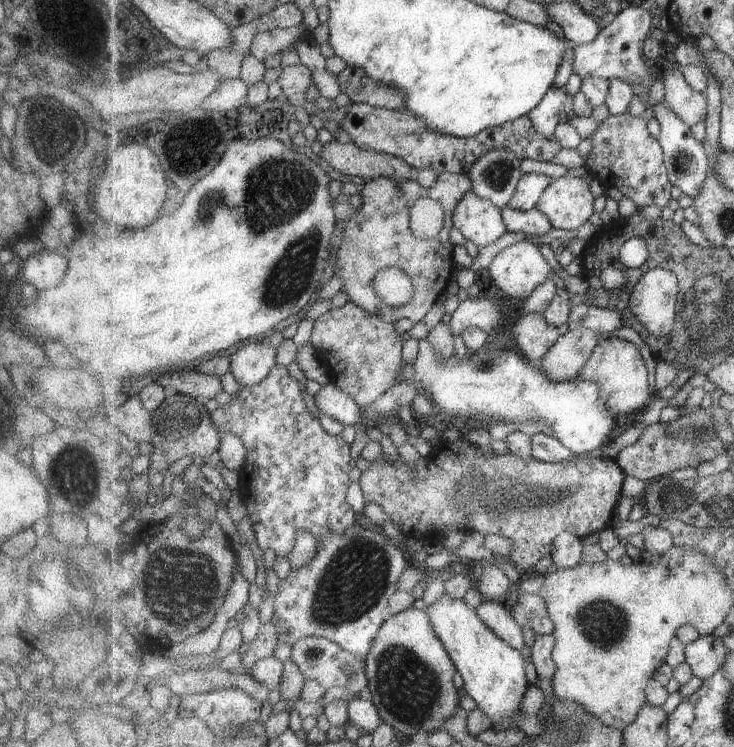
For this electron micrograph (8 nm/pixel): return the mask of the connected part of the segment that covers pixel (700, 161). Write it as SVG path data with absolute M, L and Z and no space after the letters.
M633 86L633 92L644 103L646 108L651 108L655 118L661 124L661 136L658 140L664 148L665 164L668 168L670 183L677 186L686 195L697 198L701 194L701 188L707 178L709 178L709 158L704 141L699 141L690 126L687 126L677 114L675 114L664 101L655 102L649 97L649 90L645 90L643 86Z

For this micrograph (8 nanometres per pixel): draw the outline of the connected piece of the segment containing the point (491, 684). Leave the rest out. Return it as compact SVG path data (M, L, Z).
M446 594L437 604L425 610L431 617L439 640L448 649L453 664L456 664L464 682L463 690L491 718L491 724L501 726L503 730L516 728L515 716L521 712L521 702L531 685L527 678L526 656L508 641L501 640L464 598L453 598Z

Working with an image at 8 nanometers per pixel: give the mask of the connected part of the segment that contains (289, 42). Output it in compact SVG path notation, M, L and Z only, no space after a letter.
M300 24L295 28L259 32L253 40L251 55L255 56L257 60L265 62L270 56L275 56L287 48L295 47L305 32L310 34L310 29L306 24Z

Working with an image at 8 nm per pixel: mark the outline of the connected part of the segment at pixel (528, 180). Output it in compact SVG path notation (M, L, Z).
M525 173L508 206L515 210L528 211L537 206L541 196L554 180L542 173Z

